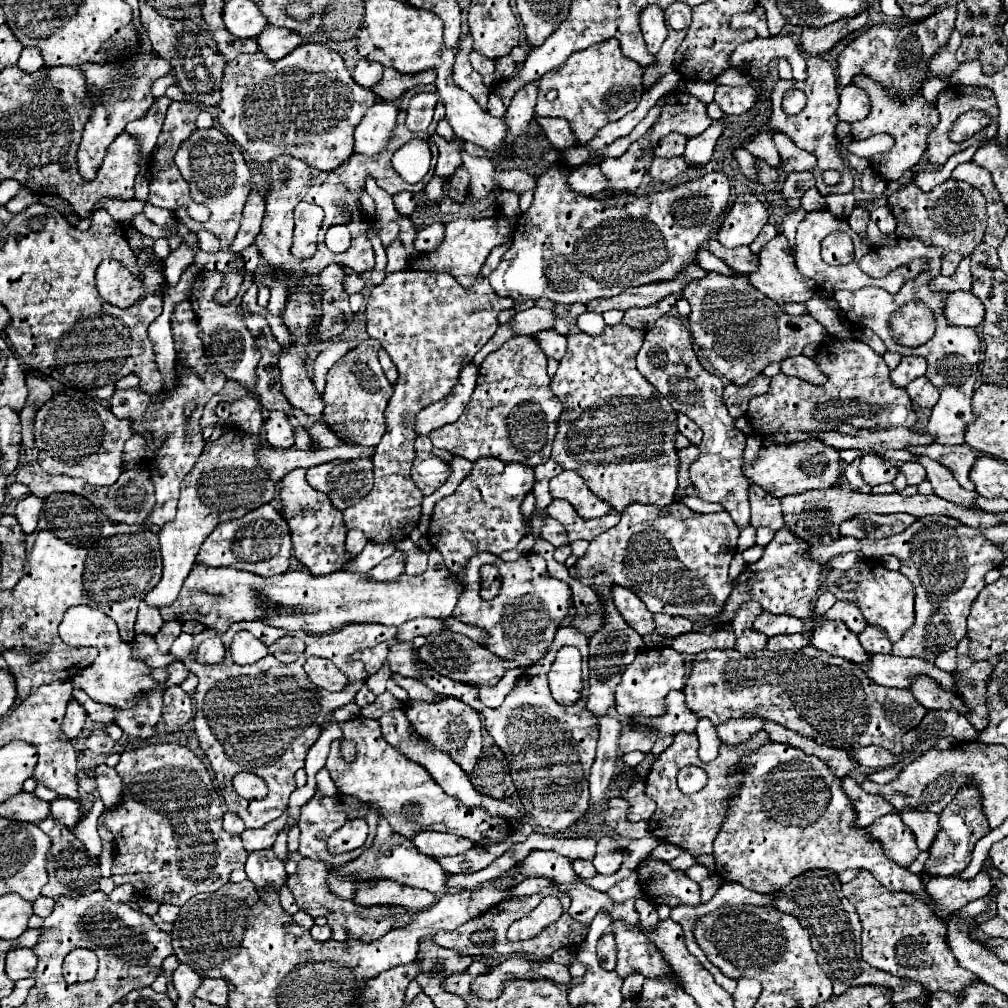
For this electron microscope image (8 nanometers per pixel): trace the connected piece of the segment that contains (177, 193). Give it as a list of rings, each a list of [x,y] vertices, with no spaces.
[[[158,141],[154,151],[154,163],[150,165],[150,197],[154,207],[176,211],[186,207],[191,218],[205,222],[210,211],[204,204],[197,204],[188,197],[188,183],[174,165],[176,149],[182,141]]]

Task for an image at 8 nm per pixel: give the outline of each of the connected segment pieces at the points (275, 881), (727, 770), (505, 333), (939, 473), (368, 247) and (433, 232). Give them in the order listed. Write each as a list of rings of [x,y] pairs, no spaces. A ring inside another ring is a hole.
[[[274,851],[250,853],[244,869],[256,889],[274,889],[276,893],[280,893],[280,889],[288,881],[284,863],[274,855]]]
[[[766,731],[756,733],[756,737],[752,737],[750,741],[730,747],[730,745],[720,745],[720,753],[714,761],[710,763],[702,763],[698,757],[698,739],[696,735],[688,735],[688,733],[678,733],[674,745],[670,745],[652,765],[648,777],[646,777],[646,793],[650,799],[654,799],[656,803],[656,813],[652,815],[652,819],[648,821],[650,825],[650,833],[666,843],[672,843],[680,849],[684,849],[686,853],[690,853],[696,863],[704,865],[710,869],[710,877],[716,877],[716,869],[714,869],[714,857],[712,857],[712,843],[714,837],[720,831],[720,825],[724,821],[726,809],[728,809],[728,799],[732,795],[734,789],[738,789],[738,783],[742,779],[742,773],[738,773],[738,761],[750,753],[756,751],[760,745],[768,743],[768,735]],[[684,765],[698,765],[708,773],[708,783],[702,791],[694,793],[694,795],[684,795],[678,785],[676,785],[676,775],[678,769],[682,769]]]
[[[512,321],[510,323],[506,323],[506,325],[500,325],[498,327],[498,331],[494,333],[494,337],[476,353],[476,357],[474,357],[474,363],[476,365],[480,365],[492,351],[496,351],[496,349],[500,349],[508,339],[512,339],[512,337],[516,337],[514,333],[512,333]]]
[[[918,455],[916,461],[926,469],[926,479],[932,483],[934,487],[934,493],[946,501],[952,501],[952,503],[958,503],[958,505],[966,505],[966,507],[972,507],[972,501],[978,497],[974,491],[966,491],[958,485],[958,481],[952,477],[952,473],[942,467],[940,463],[928,459],[928,457],[922,457]]]
[[[418,85],[414,89],[408,89],[408,93],[404,93],[402,101],[400,101],[400,113],[398,113],[398,121],[396,121],[396,129],[392,131],[392,137],[388,141],[388,147],[384,149],[384,153],[378,153],[376,157],[368,157],[368,155],[358,155],[354,153],[348,161],[344,161],[344,165],[332,169],[332,171],[320,171],[320,169],[312,169],[308,163],[284,153],[276,159],[272,159],[270,163],[270,169],[268,169],[268,175],[270,175],[270,183],[268,183],[268,189],[266,189],[266,213],[264,213],[264,219],[262,219],[262,231],[258,233],[254,245],[258,247],[260,255],[266,259],[268,267],[272,271],[282,271],[286,275],[292,275],[294,279],[300,279],[300,277],[312,277],[312,275],[318,275],[326,265],[330,263],[336,263],[336,265],[342,265],[342,267],[348,267],[356,273],[364,273],[364,271],[370,271],[374,267],[374,251],[372,251],[372,243],[368,241],[366,233],[368,231],[354,231],[352,233],[352,245],[346,253],[332,253],[328,251],[328,247],[324,245],[324,235],[328,231],[328,227],[332,225],[348,225],[348,223],[366,223],[368,219],[364,217],[364,213],[360,211],[360,195],[366,191],[364,187],[364,181],[366,181],[366,175],[372,175],[376,181],[378,181],[378,187],[384,189],[386,193],[390,195],[396,195],[400,191],[414,191],[414,193],[422,193],[428,185],[428,181],[432,179],[434,175],[434,167],[436,167],[436,159],[438,159],[438,147],[432,143],[432,169],[430,173],[416,185],[410,185],[406,183],[398,173],[396,169],[392,167],[392,155],[402,147],[406,145],[410,139],[418,137],[418,133],[412,133],[408,131],[408,127],[404,125],[404,119],[406,119],[406,105],[408,101],[418,95],[418,93],[436,93],[436,85]],[[288,165],[290,171],[292,171],[292,177],[286,181],[280,181],[280,171],[282,167]],[[300,201],[308,201],[308,203],[314,203],[314,205],[320,205],[324,209],[324,223],[322,223],[322,229],[320,229],[320,239],[318,239],[318,251],[312,259],[296,259],[292,253],[290,253],[292,238],[294,232],[294,219],[291,218],[291,212]]]
[[[434,223],[434,225],[428,225],[428,227],[424,227],[422,231],[416,233],[414,247],[420,253],[426,253],[426,251],[436,249],[442,239],[444,239],[444,225],[442,223]]]

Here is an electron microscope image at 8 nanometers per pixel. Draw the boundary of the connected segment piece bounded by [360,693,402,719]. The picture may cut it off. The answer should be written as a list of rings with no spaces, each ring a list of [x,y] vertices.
[[[384,693],[384,695],[376,697],[376,701],[374,701],[372,705],[364,707],[360,713],[362,713],[364,717],[378,719],[378,717],[382,717],[384,713],[388,713],[388,711],[392,711],[392,709],[398,709],[398,707],[402,707],[402,705],[400,705],[400,701],[398,701],[392,693]]]

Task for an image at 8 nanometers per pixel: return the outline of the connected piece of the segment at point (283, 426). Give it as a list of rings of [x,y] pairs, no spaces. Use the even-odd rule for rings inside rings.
[[[270,411],[268,419],[264,421],[266,443],[274,449],[290,449],[294,445],[294,433],[288,423],[288,417],[280,411]]]

